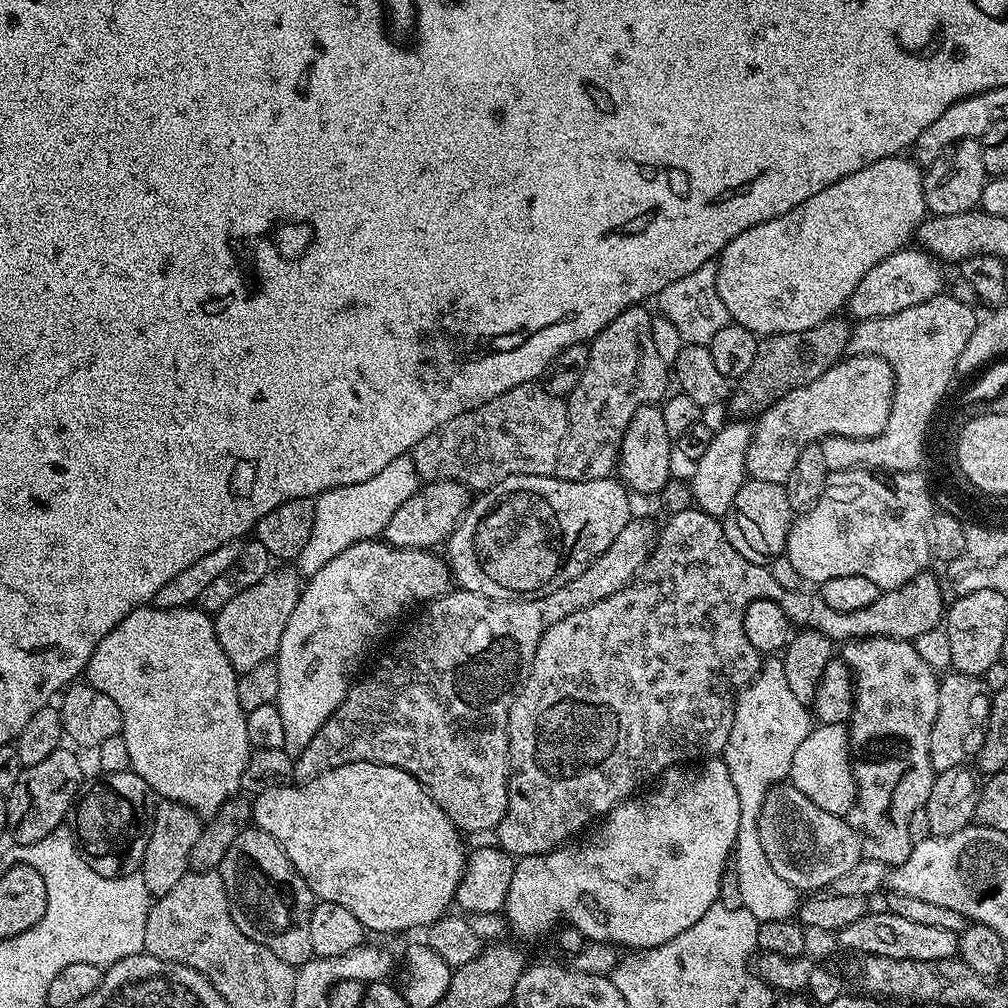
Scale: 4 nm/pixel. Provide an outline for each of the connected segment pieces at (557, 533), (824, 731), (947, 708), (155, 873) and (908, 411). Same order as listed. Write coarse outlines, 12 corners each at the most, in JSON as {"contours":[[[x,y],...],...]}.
{"contours":[[[511,476],[446,541],[451,579],[541,600],[622,534],[629,489]],[[820,724],[787,779],[814,806],[847,817],[856,801],[850,732]],[[949,671],[930,730],[933,773],[982,750],[991,695]],[[161,799],[138,875],[165,896],[190,871],[202,817]],[[941,294],[866,320],[848,352],[877,356],[896,390],[886,430],[819,441],[829,472],[914,472],[973,305]]]}

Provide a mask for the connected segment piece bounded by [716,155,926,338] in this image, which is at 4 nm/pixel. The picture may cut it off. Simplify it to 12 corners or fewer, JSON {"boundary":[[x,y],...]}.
{"boundary":[[882,158],[734,238],[718,298],[757,337],[805,332],[926,218]]}

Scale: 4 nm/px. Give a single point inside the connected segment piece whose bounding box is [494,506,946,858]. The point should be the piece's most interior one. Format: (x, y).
(618, 692)

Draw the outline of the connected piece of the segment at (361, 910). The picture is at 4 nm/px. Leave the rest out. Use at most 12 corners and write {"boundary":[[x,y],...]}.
{"boundary":[[354,762],[252,800],[369,933],[453,907],[466,847],[410,774]]}

